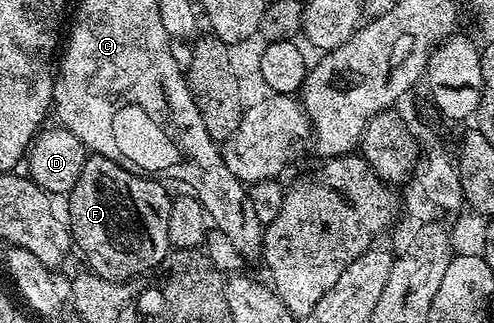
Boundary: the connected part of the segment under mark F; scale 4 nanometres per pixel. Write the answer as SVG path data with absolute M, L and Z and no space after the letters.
M90 153L83 164L83 172L79 172L79 180L75 180L75 188L67 195L67 202L69 202L69 218L67 214L67 225L71 231L72 241L75 246L85 253L85 262L90 271L99 275L101 278L106 278L112 282L127 282L130 278L139 278L148 275L150 272L156 270L166 256L168 256L171 249L169 244L169 237L167 236L167 216L171 212L171 194L168 194L161 186L162 183L156 177L138 174L129 170L125 166L119 165L115 160L107 160L107 156L102 154Z

